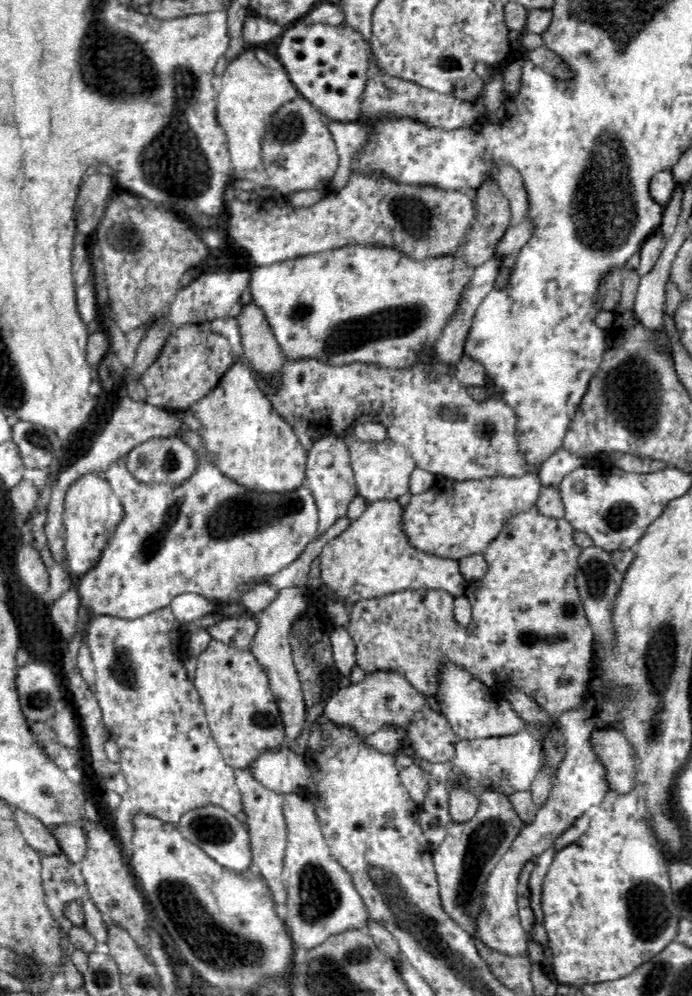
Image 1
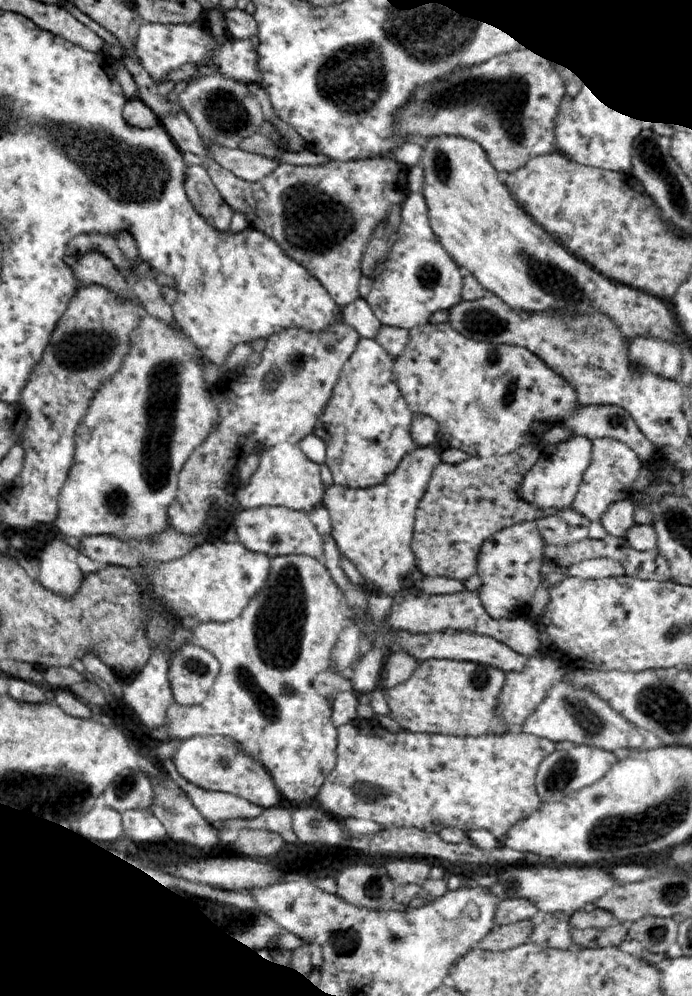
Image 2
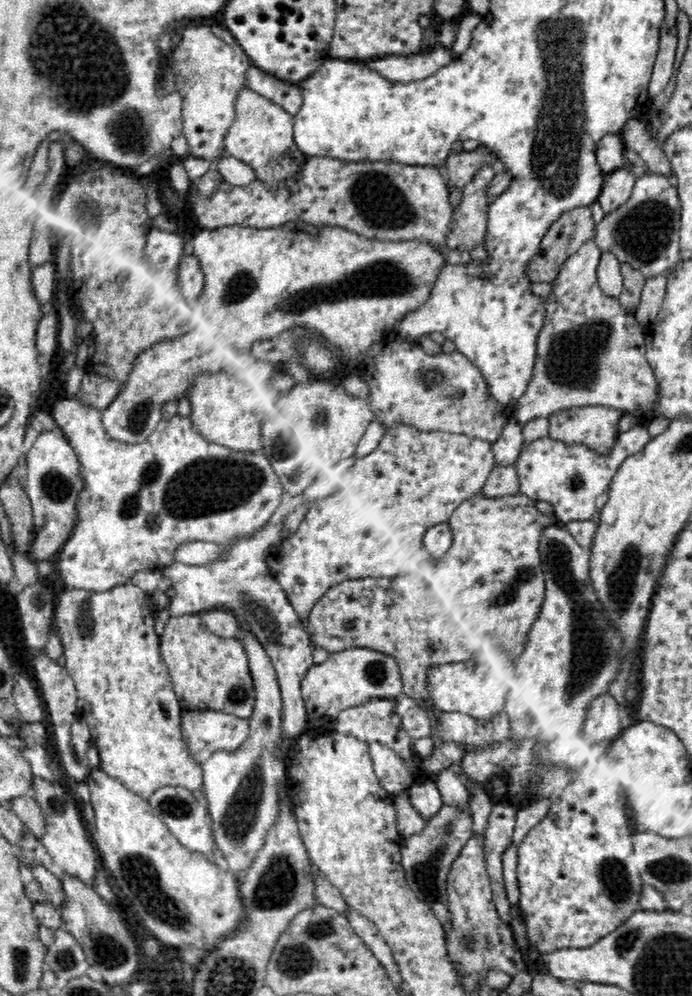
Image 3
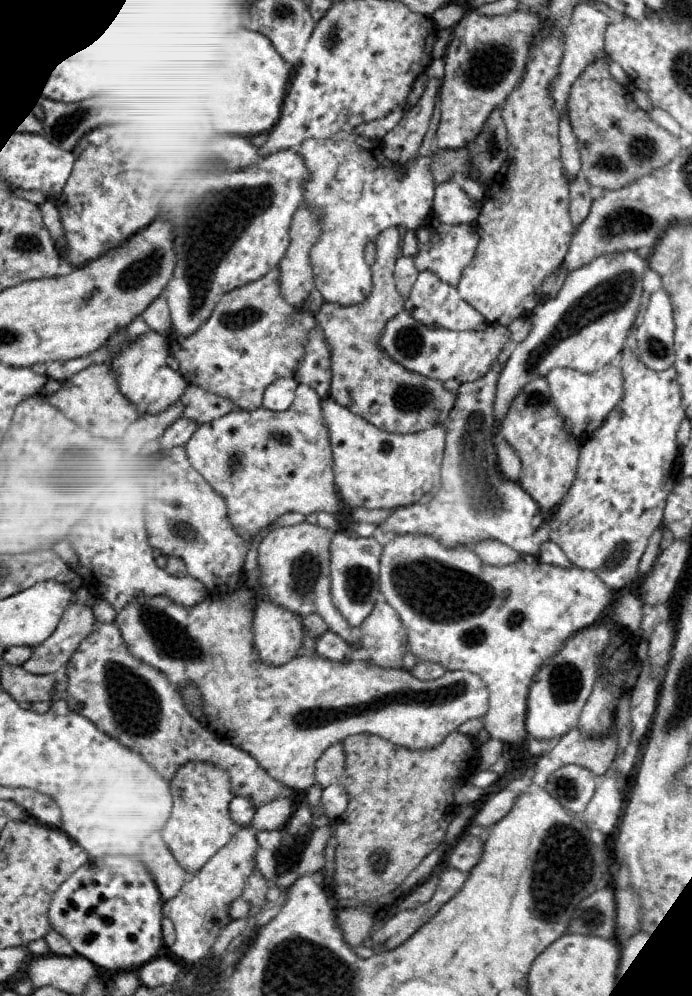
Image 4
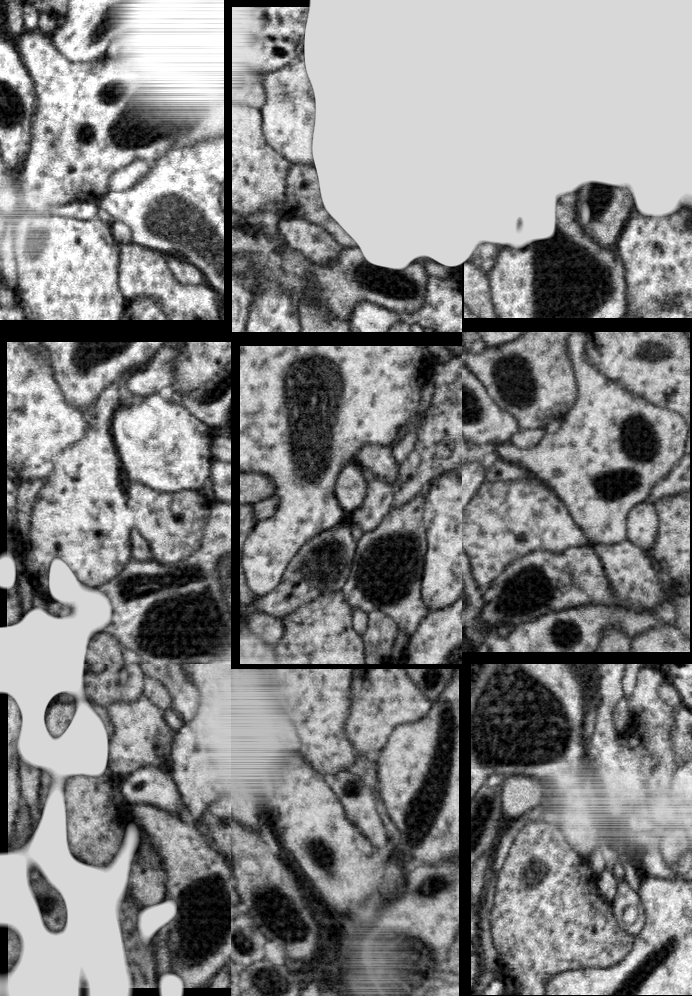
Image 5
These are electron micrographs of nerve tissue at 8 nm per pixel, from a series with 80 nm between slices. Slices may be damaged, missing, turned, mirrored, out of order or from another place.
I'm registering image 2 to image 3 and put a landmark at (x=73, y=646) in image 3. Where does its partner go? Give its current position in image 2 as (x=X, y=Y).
(x=370, y=811)

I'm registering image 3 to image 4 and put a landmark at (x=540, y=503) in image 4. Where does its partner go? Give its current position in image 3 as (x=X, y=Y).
(x=176, y=612)

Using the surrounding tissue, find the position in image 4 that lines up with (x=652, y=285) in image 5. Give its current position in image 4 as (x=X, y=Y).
(x=140, y=177)

